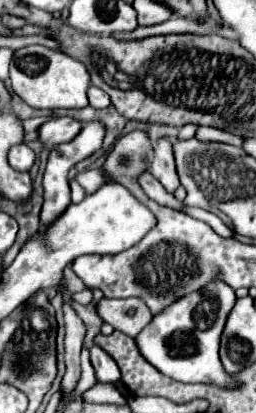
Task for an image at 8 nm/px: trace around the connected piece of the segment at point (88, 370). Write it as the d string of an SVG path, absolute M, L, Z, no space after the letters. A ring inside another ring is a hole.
M84 346L81 351L81 378L71 396L77 396L91 388L97 382L95 371L90 362L89 350Z

